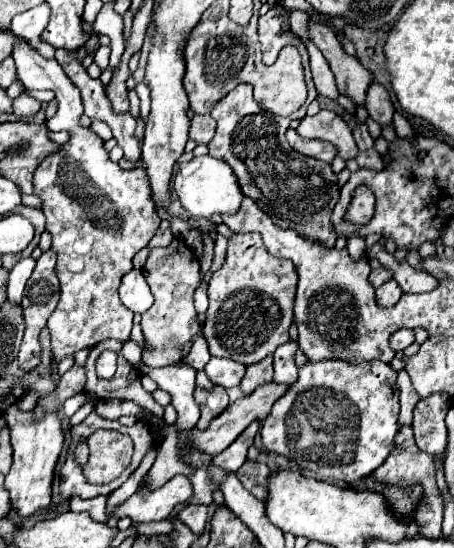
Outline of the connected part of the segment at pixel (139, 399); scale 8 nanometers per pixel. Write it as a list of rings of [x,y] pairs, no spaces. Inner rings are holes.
[[[104,340],[92,348],[88,362],[86,362],[88,382],[86,382],[84,390],[92,396],[102,398],[102,400],[110,400],[110,398],[132,400],[134,404],[152,412],[156,418],[162,418],[164,406],[154,402],[152,394],[142,388],[140,372],[134,370],[134,366],[120,352],[122,352],[122,342],[118,342],[118,340]],[[104,350],[114,350],[118,354],[118,370],[110,380],[102,380],[96,374],[96,360],[98,360],[100,352],[104,352]]]

